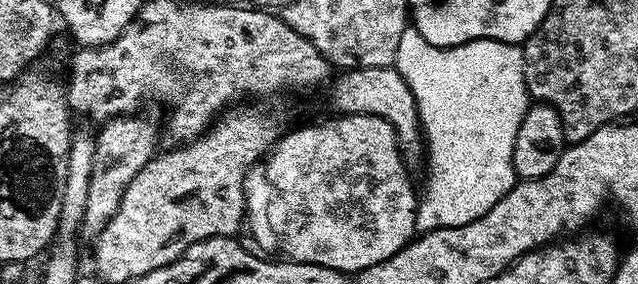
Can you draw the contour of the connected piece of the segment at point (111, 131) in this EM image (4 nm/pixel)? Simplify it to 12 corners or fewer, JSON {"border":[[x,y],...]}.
{"border":[[136,114],[99,127],[82,223],[99,235],[157,153]]}

